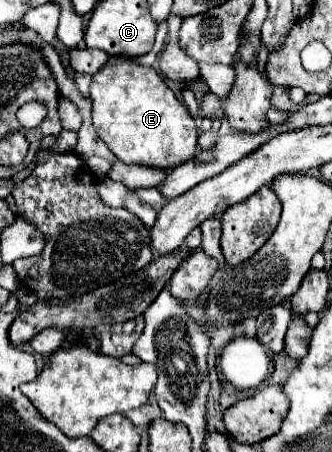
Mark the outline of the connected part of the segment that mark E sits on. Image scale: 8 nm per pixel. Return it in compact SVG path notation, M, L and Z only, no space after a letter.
M110 57L108 63L92 75L90 97L92 125L118 161L168 171L200 153L192 115L152 67L138 65L126 57Z

